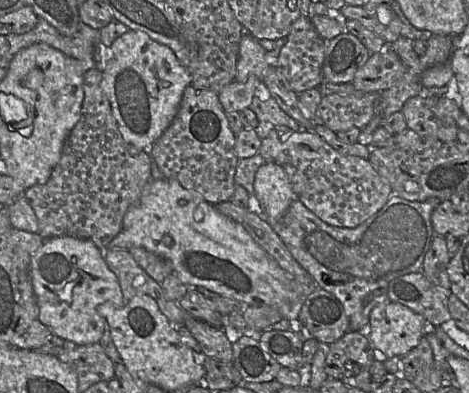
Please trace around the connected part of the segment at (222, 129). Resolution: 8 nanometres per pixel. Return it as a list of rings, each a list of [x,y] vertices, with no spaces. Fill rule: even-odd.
[[[189,84],[172,123],[150,148],[150,156],[166,178],[198,192],[210,204],[231,200],[239,160],[234,150],[236,135],[228,126],[218,93]]]

